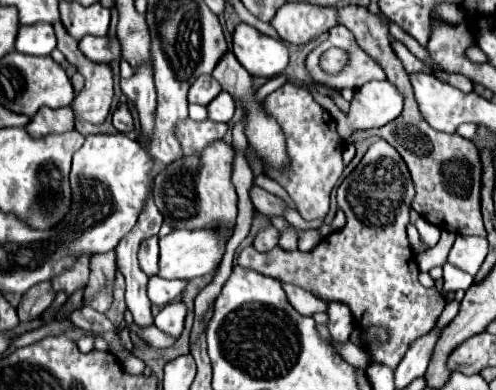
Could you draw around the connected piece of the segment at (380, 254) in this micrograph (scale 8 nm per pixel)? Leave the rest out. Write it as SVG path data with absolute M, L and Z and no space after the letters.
M379 139L337 189L337 205L347 217L343 229L333 231L307 253L285 251L281 247L257 253L253 247L247 247L241 251L237 265L255 269L281 283L303 287L323 301L343 301L351 307L351 313L361 327L387 327L389 341L385 345L371 345L367 353L371 361L395 369L411 341L431 331L445 307L441 293L423 287L417 279L417 261L407 241L413 197L415 187L403 157L387 141Z

